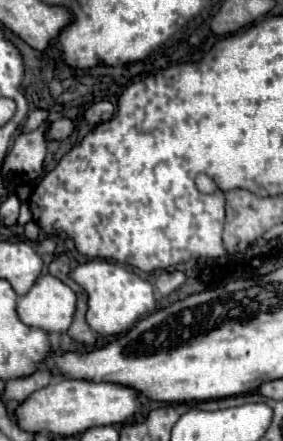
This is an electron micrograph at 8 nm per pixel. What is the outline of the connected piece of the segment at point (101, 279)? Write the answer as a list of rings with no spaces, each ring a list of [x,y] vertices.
[[[92,260],[92,262],[80,264],[70,272],[70,278],[86,290],[88,294],[86,322],[94,332],[102,336],[128,332],[144,314],[150,314],[150,310],[154,310],[156,306],[150,282],[142,280],[138,274],[134,274],[132,270],[116,262]]]

